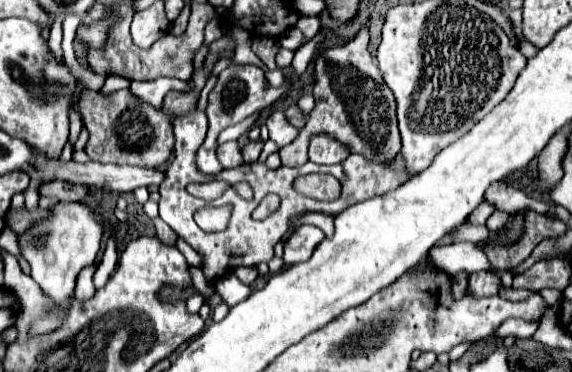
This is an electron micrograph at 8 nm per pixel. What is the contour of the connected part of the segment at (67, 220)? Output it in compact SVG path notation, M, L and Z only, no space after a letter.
M58 202L50 208L50 218L44 218L44 220L38 220L34 222L28 230L24 230L20 236L18 236L18 246L20 246L20 256L28 260L30 268L32 268L32 278L42 286L42 290L52 296L56 300L56 304L60 306L58 312L52 312L48 314L46 318L42 318L42 322L36 322L32 326L32 334L44 334L44 332L50 332L54 330L60 320L64 318L64 310L66 310L66 298L70 294L74 294L74 284L76 284L76 276L78 272L92 264L96 260L96 254L100 250L100 242L102 242L102 224L100 220L96 218L94 214L94 208L90 208L88 204L82 204L82 202Z

